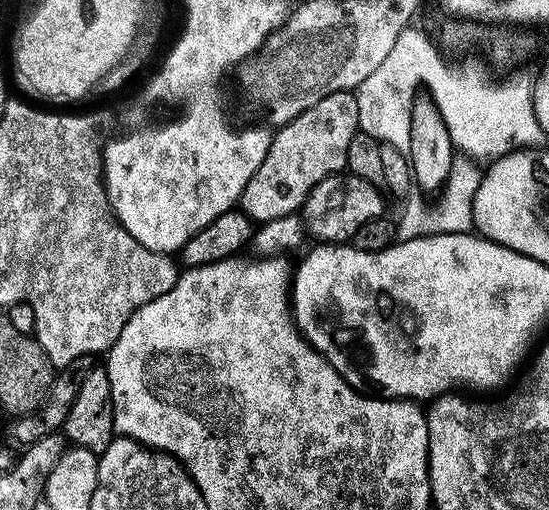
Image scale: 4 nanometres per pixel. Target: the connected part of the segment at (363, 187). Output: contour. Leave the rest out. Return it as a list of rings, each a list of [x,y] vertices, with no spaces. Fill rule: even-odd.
[[[343,172],[341,174],[330,174],[324,180],[320,180],[320,184],[316,184],[316,188],[312,188],[312,192],[306,198],[306,203],[302,205],[300,214],[304,219],[304,230],[307,235],[310,234],[322,244],[346,244],[354,237],[358,228],[361,228],[373,218],[383,217],[382,210],[382,194],[383,191],[379,187],[373,186],[368,180],[364,180],[360,176]]]

